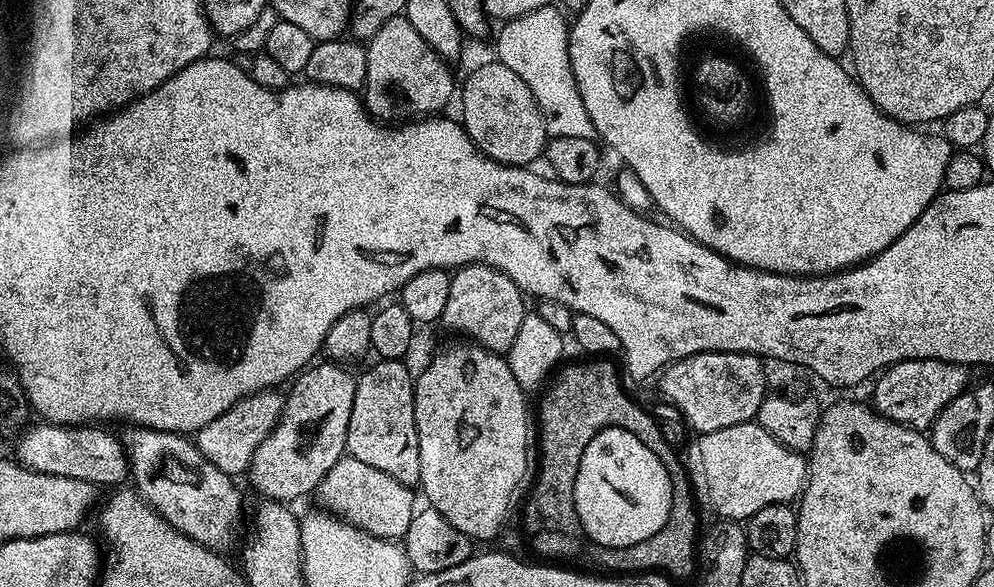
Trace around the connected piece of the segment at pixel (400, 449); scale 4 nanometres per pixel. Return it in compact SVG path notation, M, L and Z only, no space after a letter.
M377 359L373 368L359 373L354 394L354 410L350 410L347 455L390 474L409 486L420 483L420 451L418 430L414 422L413 373L408 373L404 360Z

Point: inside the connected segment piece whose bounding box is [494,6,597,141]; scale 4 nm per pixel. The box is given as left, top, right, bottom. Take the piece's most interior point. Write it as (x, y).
(535, 45)

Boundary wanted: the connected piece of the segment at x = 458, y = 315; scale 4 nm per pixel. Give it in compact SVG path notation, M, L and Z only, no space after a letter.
M468 264L451 273L450 299L442 310L439 323L452 332L461 332L461 337L471 338L486 350L506 354L514 346L514 337L522 326L526 309L525 293L502 270L494 270L485 264Z

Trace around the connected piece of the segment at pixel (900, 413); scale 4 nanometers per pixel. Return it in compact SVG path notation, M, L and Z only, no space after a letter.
M903 360L885 368L875 377L871 385L871 407L875 408L880 416L885 416L887 420L893 420L907 428L931 429L940 411L970 387L968 372L969 369L965 365L954 362Z

